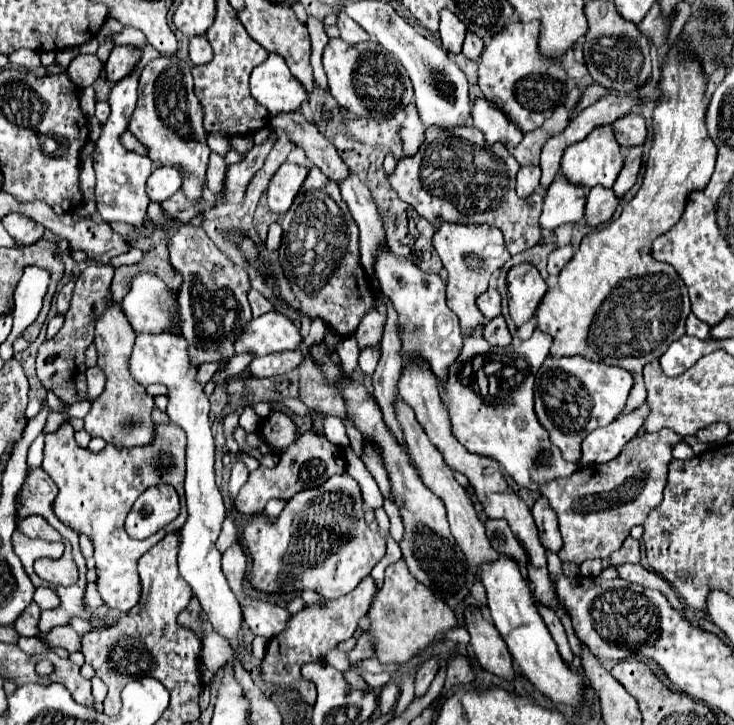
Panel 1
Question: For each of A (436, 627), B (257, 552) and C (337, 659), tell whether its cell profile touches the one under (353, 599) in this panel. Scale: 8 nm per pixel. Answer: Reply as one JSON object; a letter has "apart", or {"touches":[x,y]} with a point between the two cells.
{"A":{"touches":[370,605]},"B":{"touches":[347,592]},"C":{"touches":[326,653]}}

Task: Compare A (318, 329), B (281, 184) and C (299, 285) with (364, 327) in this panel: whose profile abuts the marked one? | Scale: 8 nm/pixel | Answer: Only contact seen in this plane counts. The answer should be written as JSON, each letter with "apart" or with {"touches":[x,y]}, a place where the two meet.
{"A":"apart","B":"apart","C":{"touches":[362,317]}}

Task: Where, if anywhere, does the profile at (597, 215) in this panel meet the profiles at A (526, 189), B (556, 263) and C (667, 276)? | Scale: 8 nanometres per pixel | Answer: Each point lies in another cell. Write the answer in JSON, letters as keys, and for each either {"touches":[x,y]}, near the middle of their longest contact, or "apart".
{"A":"apart","B":"apart","C":{"touches":[603,224]}}

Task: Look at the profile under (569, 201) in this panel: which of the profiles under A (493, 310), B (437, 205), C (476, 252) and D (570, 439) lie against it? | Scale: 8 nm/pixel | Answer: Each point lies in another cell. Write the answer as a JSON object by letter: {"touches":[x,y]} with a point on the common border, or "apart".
{"A":"apart","B":{"touches":[539,223]},"C":"apart","D":"apart"}

